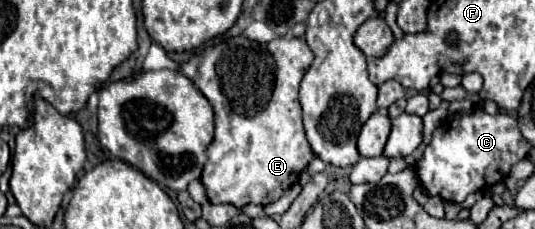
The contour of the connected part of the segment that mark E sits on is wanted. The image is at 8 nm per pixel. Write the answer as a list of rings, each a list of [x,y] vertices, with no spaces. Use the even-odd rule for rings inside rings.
[[[237,36],[207,48],[187,64],[179,66],[179,72],[195,82],[215,110],[215,138],[207,148],[207,166],[201,174],[201,182],[213,204],[233,204],[243,208],[245,204],[275,202],[315,158],[305,138],[299,106],[299,82],[303,72],[311,66],[311,60],[313,52],[303,38],[273,38],[267,44],[255,44],[245,36]]]

